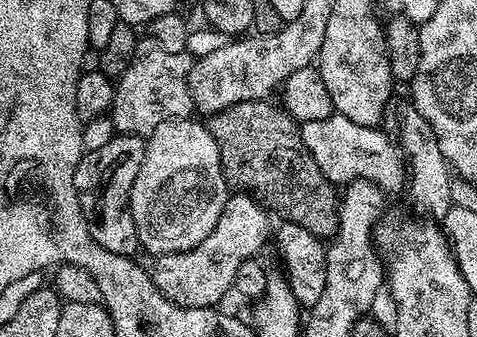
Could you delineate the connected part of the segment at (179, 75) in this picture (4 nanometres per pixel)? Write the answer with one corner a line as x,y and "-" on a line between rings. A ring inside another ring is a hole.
148,35
141,36
134,47
132,61
126,71
115,82
112,94
110,118
115,132
129,137
147,138
162,123
179,121
193,116
192,92
188,86
188,70
190,61
184,53
171,54

